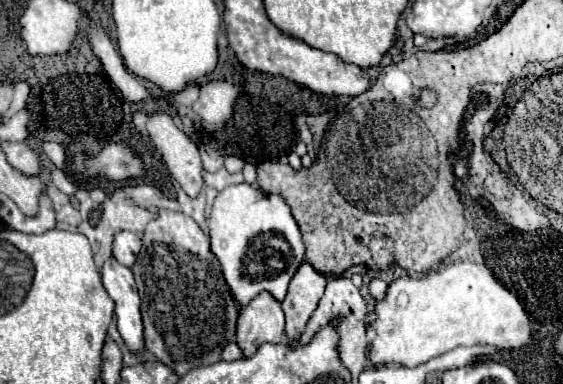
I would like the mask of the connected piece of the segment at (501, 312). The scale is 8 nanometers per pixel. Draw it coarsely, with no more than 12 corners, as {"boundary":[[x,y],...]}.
{"boundary":[[484,264],[400,276],[376,300],[372,366],[530,342]]}

